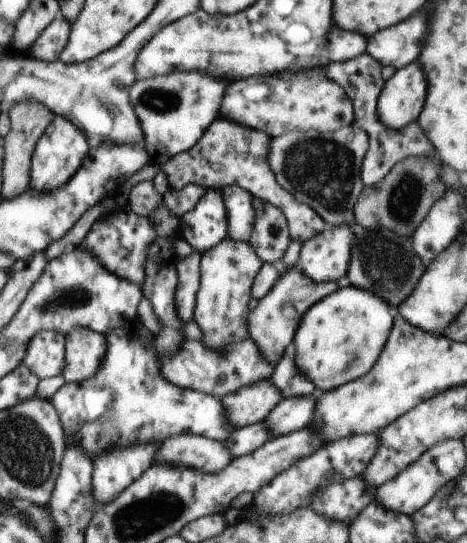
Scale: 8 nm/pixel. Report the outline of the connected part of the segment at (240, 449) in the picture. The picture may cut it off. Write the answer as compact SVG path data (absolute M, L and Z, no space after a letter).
M262 422L233 430L223 443L234 458L250 454L272 438L266 428L265 422Z

